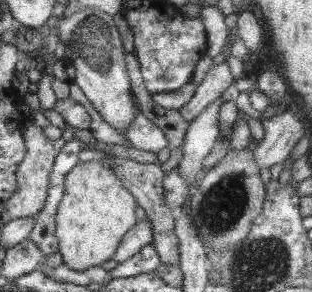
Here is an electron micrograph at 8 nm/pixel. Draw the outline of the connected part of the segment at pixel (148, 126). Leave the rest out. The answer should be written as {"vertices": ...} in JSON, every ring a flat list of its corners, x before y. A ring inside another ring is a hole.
{"vertices":[[135,112,135,118,125,126,125,139,131,143,132,147,151,151,156,155,160,149,169,145,161,129,139,112]]}

